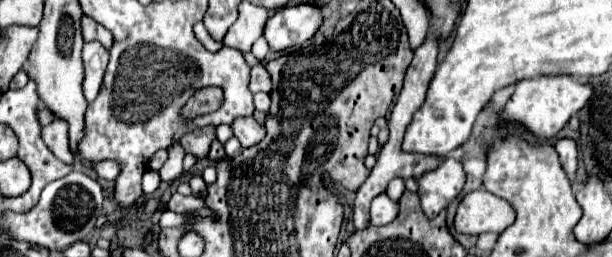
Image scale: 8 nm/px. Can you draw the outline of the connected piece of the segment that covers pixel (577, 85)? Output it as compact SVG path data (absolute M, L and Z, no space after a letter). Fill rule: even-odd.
M541 76L537 80L521 80L517 82L517 88L503 110L503 120L521 122L521 126L529 128L529 132L539 138L553 138L569 122L569 118L591 100L591 96L591 82L571 76Z

